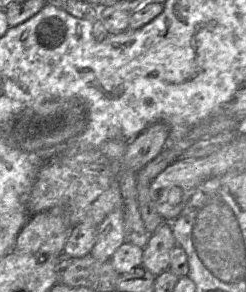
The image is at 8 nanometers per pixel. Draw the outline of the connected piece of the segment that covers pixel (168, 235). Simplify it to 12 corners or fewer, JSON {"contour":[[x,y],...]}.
{"contour":[[170,223],[155,230],[141,266],[154,276],[170,266],[175,245]]}

